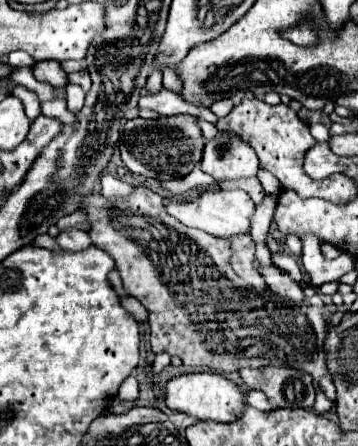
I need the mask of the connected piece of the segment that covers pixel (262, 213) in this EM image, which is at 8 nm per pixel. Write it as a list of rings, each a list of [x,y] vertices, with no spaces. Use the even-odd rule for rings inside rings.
[[[263,198],[259,204],[255,204],[255,212],[251,216],[251,236],[257,242],[257,258],[263,264],[271,264],[269,250],[265,248],[265,236],[269,232],[269,224],[273,220],[275,212],[275,200],[273,198]]]

